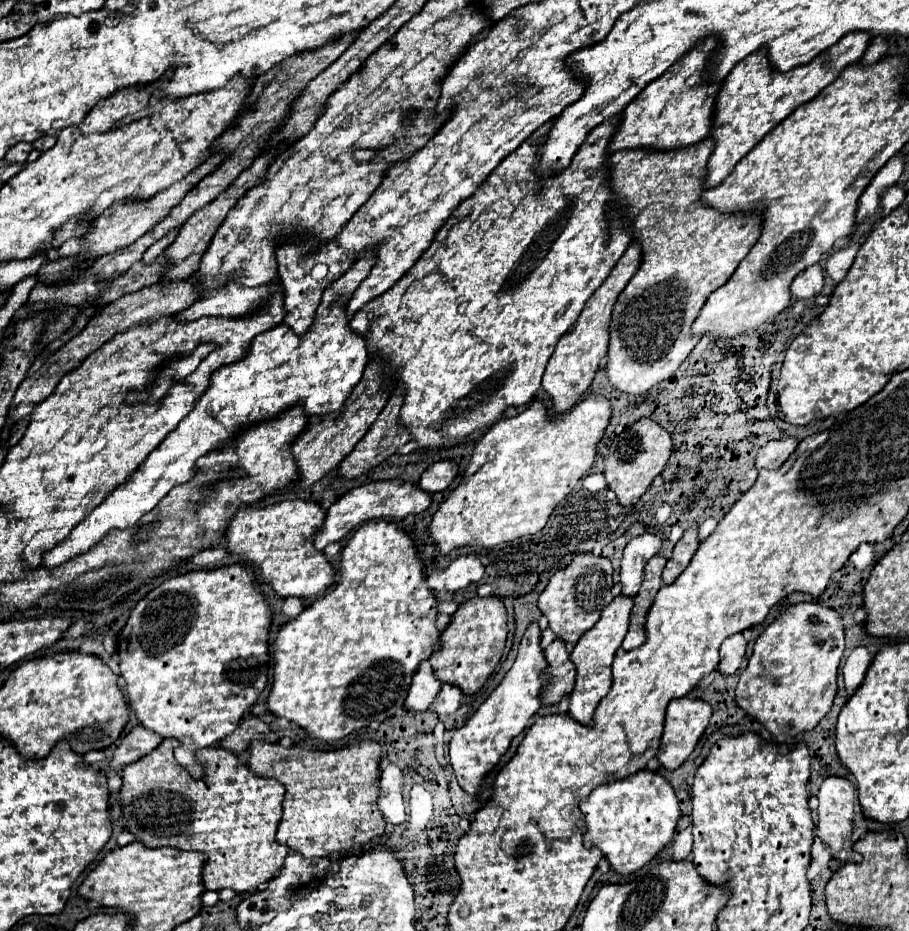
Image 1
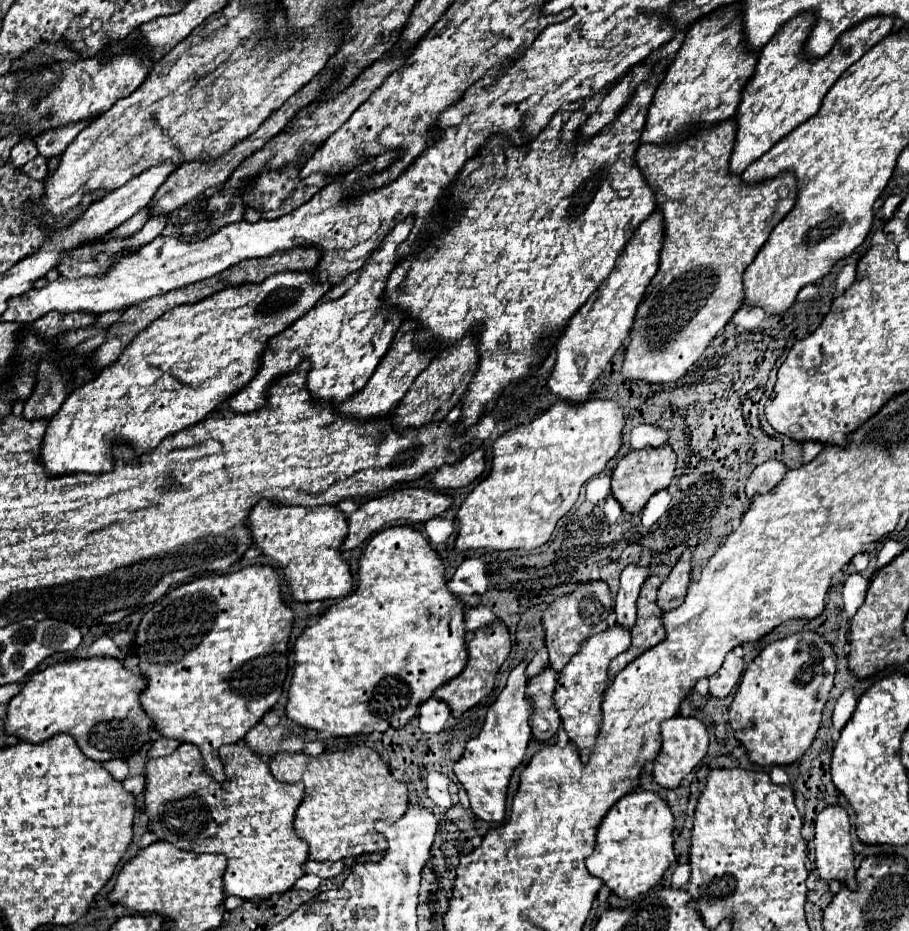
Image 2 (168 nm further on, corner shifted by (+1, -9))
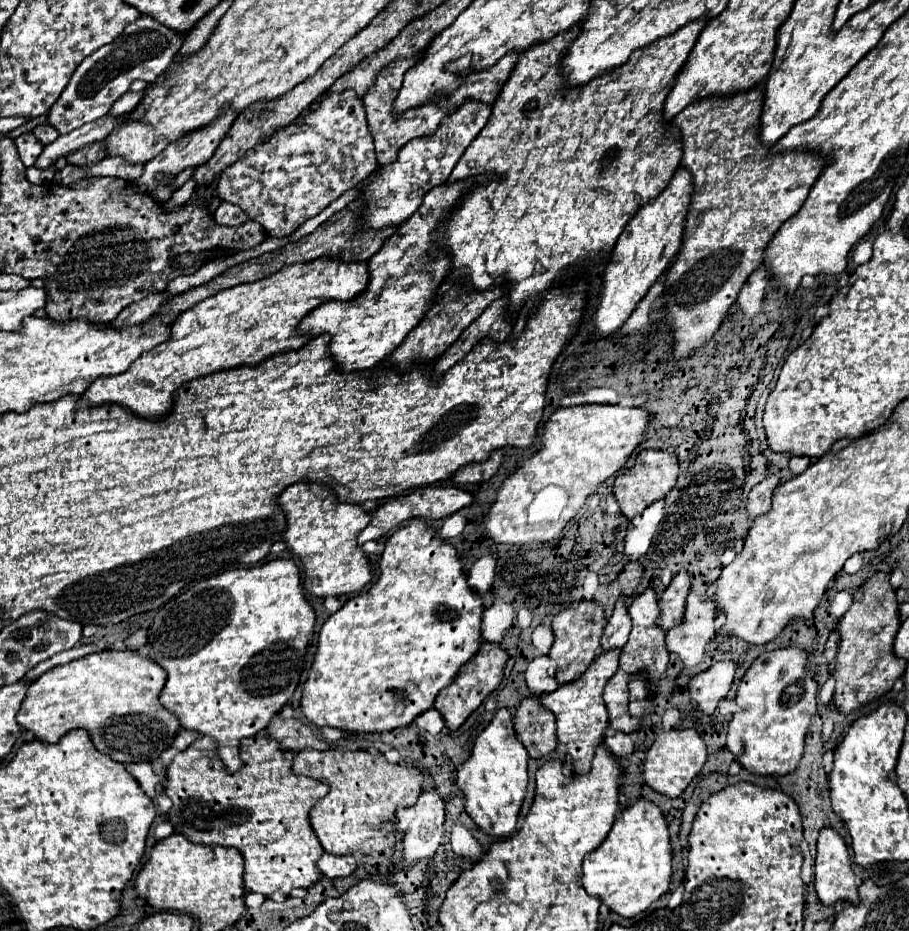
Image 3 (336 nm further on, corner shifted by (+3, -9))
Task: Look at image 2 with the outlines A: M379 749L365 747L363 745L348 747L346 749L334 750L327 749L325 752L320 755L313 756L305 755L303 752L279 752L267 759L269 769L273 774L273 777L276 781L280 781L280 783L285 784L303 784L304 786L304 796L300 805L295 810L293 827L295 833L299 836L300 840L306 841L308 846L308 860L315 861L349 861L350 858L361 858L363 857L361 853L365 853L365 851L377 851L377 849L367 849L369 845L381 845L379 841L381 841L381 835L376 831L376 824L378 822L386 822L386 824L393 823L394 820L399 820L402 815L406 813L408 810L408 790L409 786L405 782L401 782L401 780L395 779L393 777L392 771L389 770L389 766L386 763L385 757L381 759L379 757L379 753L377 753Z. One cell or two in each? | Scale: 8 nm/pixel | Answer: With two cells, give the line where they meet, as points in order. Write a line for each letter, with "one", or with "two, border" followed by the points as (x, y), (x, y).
A: one

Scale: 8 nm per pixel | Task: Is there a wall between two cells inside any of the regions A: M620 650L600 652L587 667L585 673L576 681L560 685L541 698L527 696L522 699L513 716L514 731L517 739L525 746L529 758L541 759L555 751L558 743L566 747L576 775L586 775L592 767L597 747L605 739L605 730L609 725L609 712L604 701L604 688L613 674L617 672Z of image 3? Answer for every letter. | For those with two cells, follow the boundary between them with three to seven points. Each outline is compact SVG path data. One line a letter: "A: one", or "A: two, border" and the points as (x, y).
A: two, border (540, 698), (540, 704), (554, 717), (555, 736), (558, 742)

